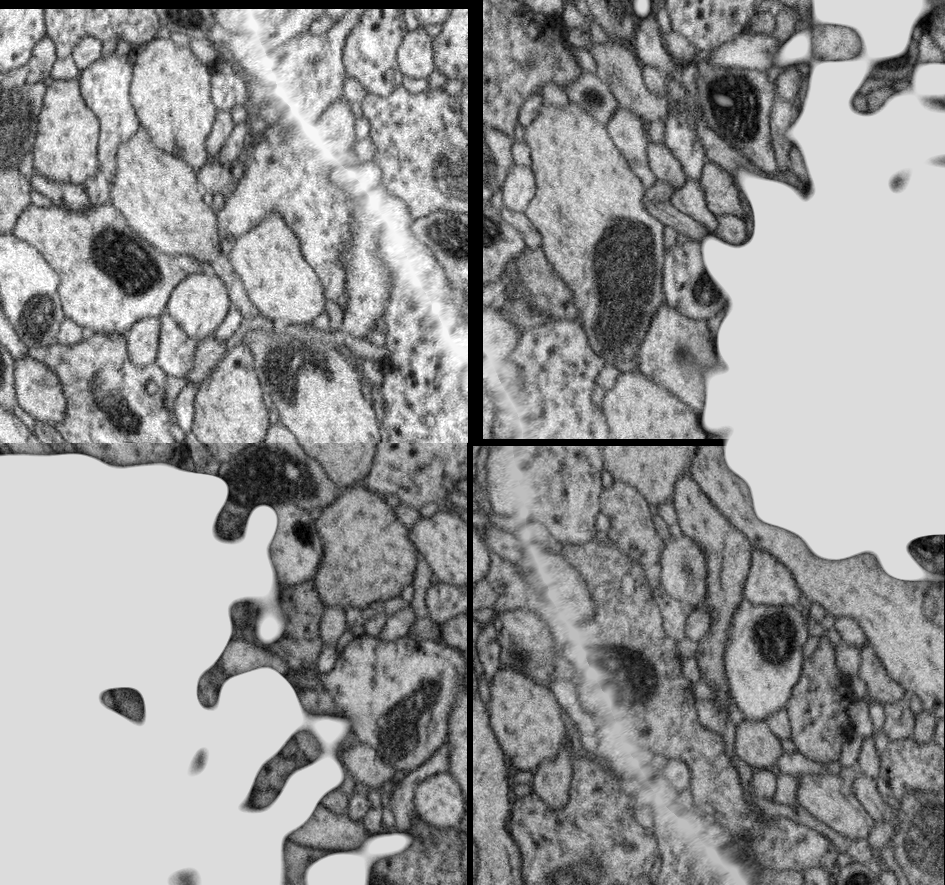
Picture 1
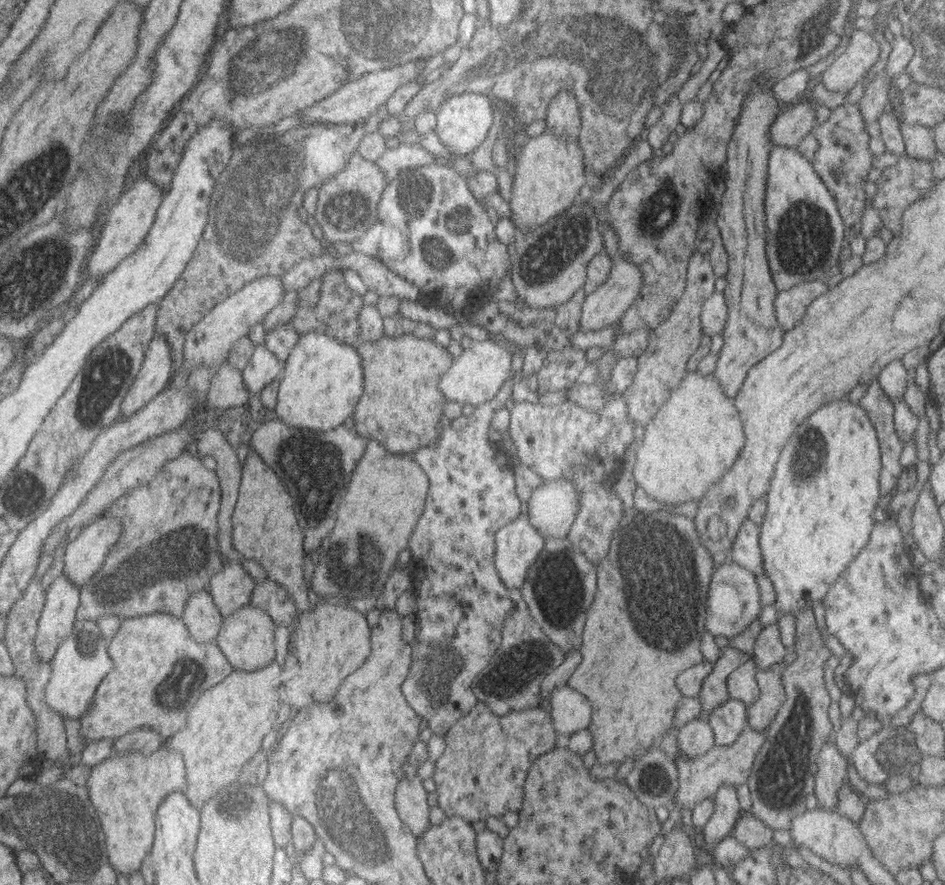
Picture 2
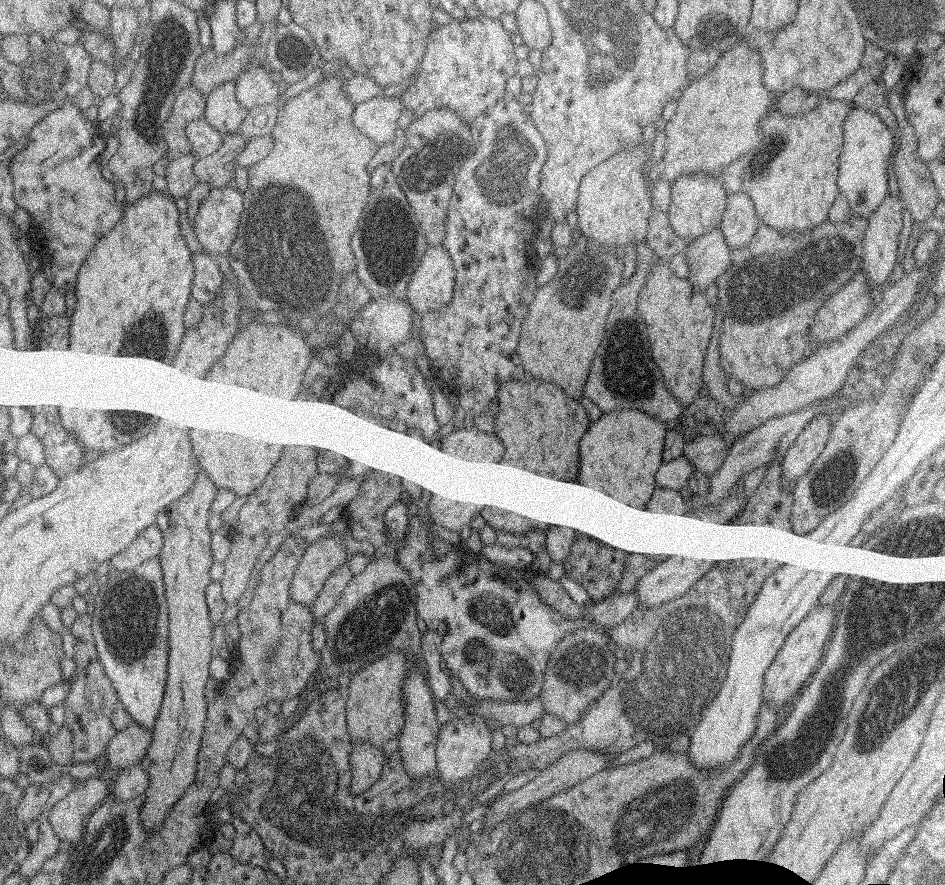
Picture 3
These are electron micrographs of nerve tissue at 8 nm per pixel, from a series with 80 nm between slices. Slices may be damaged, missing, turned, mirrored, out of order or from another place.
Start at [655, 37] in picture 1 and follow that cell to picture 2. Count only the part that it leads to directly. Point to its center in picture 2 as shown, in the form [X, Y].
[726, 809]

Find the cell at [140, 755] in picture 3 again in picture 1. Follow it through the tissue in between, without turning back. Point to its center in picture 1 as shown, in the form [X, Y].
[756, 745]

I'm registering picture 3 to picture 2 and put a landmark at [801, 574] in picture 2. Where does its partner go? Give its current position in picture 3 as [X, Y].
[146, 243]

